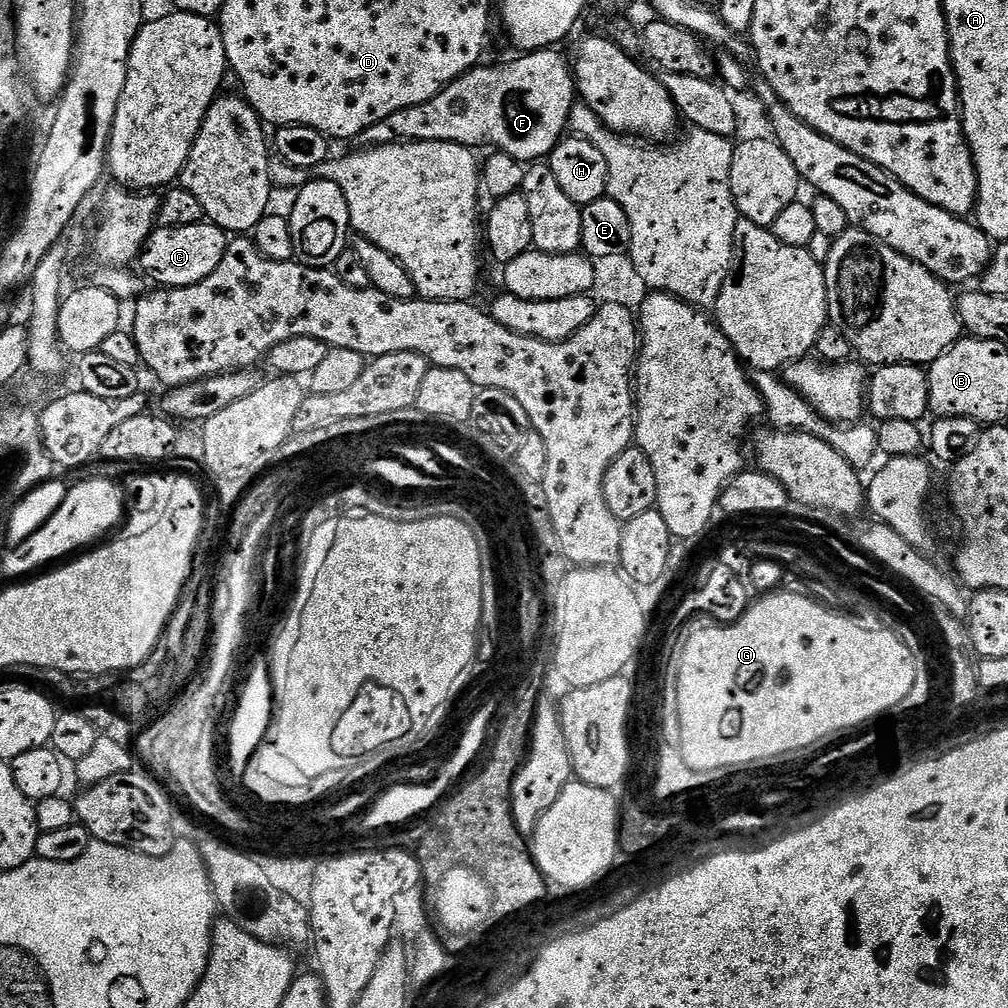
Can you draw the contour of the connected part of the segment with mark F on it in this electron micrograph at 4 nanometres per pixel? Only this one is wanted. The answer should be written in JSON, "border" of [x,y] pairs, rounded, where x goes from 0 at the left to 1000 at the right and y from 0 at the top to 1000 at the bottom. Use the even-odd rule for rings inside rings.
{"border":[[[551,47],[533,48],[531,52],[520,52],[513,60],[505,63],[492,63],[489,67],[473,65],[460,71],[442,84],[431,97],[419,101],[415,105],[403,105],[399,109],[391,109],[387,117],[380,121],[371,121],[355,139],[361,147],[372,147],[392,137],[397,141],[422,139],[423,141],[450,141],[451,143],[485,143],[485,148],[501,151],[517,161],[539,160],[558,136],[564,130],[563,123],[567,119],[567,109],[573,102],[571,77],[564,57],[552,52]]]}

